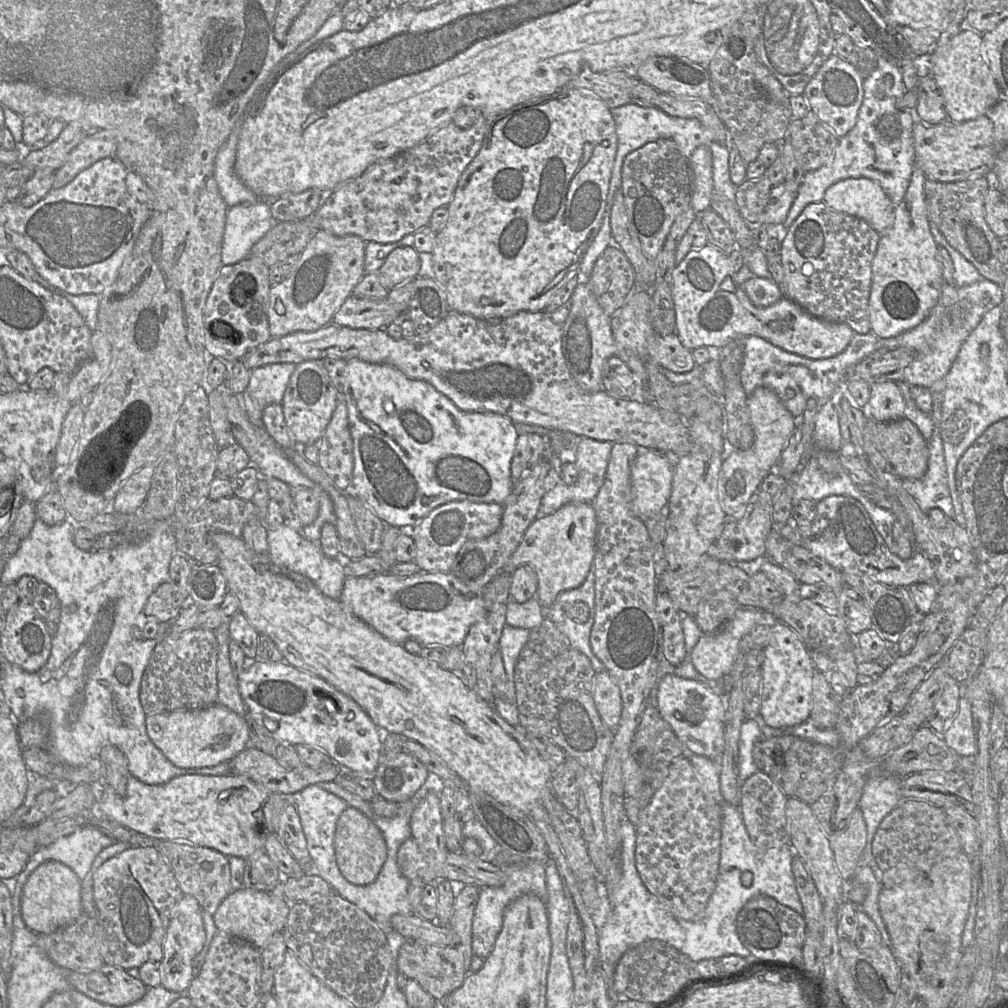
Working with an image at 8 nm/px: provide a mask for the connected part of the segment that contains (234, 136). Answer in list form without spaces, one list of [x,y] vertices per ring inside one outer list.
[[[243,115],[229,135],[226,142],[219,149],[214,163],[214,176],[220,195],[228,207],[243,203],[255,203],[259,199],[272,200],[276,198],[259,198],[250,190],[235,173],[235,162],[238,150],[238,137]]]

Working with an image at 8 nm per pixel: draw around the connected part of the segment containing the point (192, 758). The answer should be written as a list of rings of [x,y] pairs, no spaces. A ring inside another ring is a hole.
[[[220,704],[198,710],[176,710],[145,717],[147,735],[176,767],[203,768],[229,762],[249,745],[244,717]]]

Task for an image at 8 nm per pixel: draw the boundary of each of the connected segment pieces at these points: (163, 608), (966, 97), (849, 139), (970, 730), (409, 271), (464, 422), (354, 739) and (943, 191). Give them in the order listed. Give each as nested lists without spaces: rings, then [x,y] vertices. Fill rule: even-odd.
[[[168,580],[149,596],[142,613],[145,617],[155,617],[158,622],[167,622],[176,619],[185,601],[177,586]]]
[[[967,27],[962,28],[949,43],[935,47],[929,56],[930,73],[942,91],[948,119],[954,122],[982,116],[1003,97],[985,58],[983,34]]]
[[[879,56],[875,70],[864,78],[863,88],[864,98],[855,126],[839,139],[833,157],[827,164],[805,173],[785,221],[772,232],[780,243],[782,231],[787,231],[803,209],[810,203],[822,201],[826,189],[841,180],[869,178],[879,184],[894,205],[903,200],[915,167],[913,128],[918,120],[914,120],[909,111],[896,107],[896,100],[907,92],[900,67]],[[885,74],[894,78],[891,88],[884,84]]]
[[[965,695],[959,699],[958,710],[942,735],[949,748],[959,757],[974,757],[977,752],[971,704]]]
[[[413,246],[394,249],[386,258],[378,273],[384,286],[391,290],[414,280],[420,271],[419,253]]]
[[[357,358],[347,360],[341,398],[345,400],[347,405],[349,427],[353,439],[354,468],[349,493],[353,493],[359,498],[387,526],[397,527],[402,531],[409,531],[433,509],[447,502],[468,500],[502,505],[511,494],[514,484],[511,479],[510,466],[519,435],[514,423],[509,418],[492,412],[462,411],[430,383],[410,379],[392,365],[373,364]]]
[[[256,660],[249,668],[244,670],[237,677],[239,692],[242,700],[246,706],[246,711],[248,711],[255,722],[259,725],[263,733],[274,739],[276,743],[286,743],[292,744],[294,746],[299,744],[305,744],[317,747],[328,754],[332,763],[337,764],[342,771],[350,771],[360,777],[371,777],[373,779],[374,773],[381,762],[381,747],[383,732],[378,728],[378,726],[373,722],[370,716],[357,704],[351,697],[342,693],[334,686],[330,685],[328,682],[320,677],[317,677],[308,672],[304,672],[296,667],[290,665],[289,663],[282,662],[265,662]]]
[[[986,177],[957,182],[926,179],[924,184],[926,213],[947,242],[978,270],[982,278],[999,286],[1005,283],[1006,267],[999,259],[999,239],[985,219],[984,204],[989,186]]]

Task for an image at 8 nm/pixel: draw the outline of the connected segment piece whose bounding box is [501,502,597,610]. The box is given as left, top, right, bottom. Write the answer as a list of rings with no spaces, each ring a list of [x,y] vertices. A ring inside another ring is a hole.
[[[571,502],[553,514],[536,518],[525,531],[521,542],[504,565],[501,573],[512,574],[519,566],[530,565],[538,579],[536,598],[548,609],[562,591],[579,587],[593,565],[597,521],[592,504]]]

